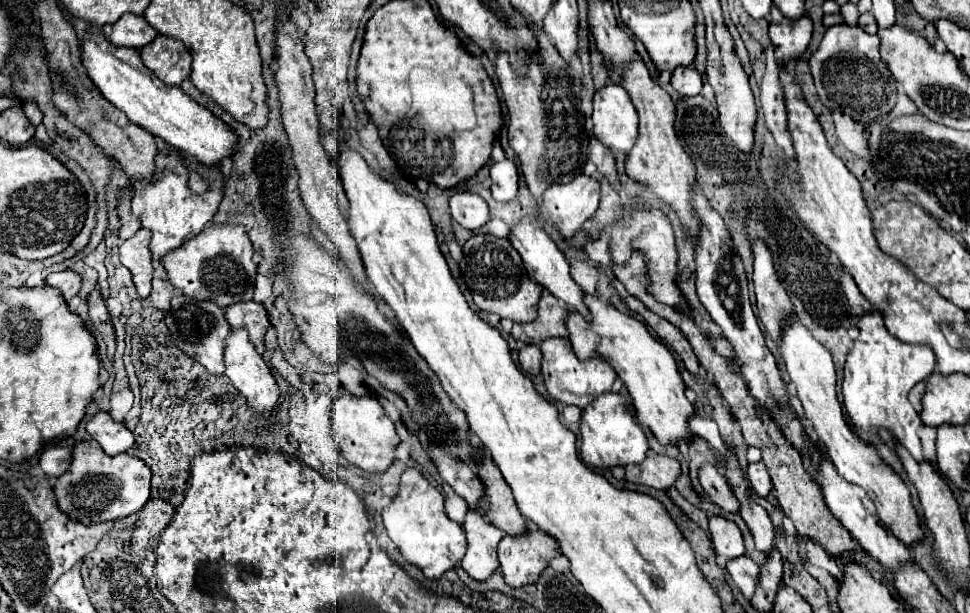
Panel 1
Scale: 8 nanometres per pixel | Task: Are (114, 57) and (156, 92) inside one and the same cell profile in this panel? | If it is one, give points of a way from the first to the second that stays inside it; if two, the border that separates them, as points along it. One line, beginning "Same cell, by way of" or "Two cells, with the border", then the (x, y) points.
Same cell, by way of (123, 70)

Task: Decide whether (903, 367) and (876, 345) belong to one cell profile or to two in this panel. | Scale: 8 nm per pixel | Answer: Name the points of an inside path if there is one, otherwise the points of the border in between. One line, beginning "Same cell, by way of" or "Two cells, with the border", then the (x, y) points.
Same cell, by way of (893, 362)

